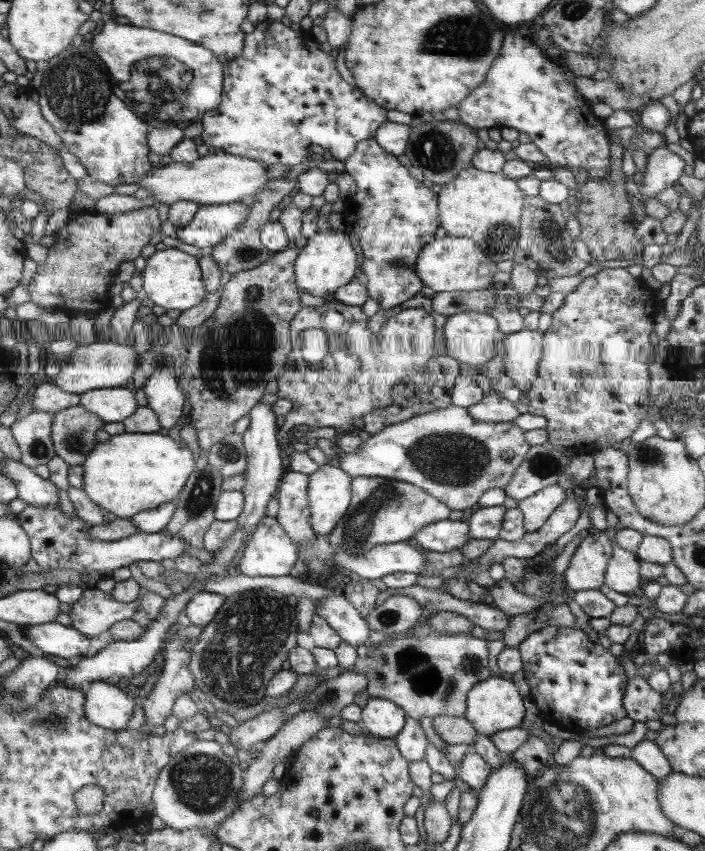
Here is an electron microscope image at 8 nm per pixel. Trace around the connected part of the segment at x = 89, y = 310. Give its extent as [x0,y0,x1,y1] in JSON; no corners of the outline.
[29,205,160,317]

